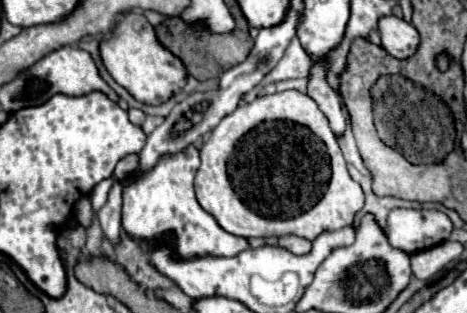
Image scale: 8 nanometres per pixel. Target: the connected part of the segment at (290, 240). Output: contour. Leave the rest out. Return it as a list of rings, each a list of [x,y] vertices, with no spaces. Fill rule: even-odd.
[[[284,235],[278,239],[278,245],[296,253],[296,255],[304,255],[310,251],[310,241],[308,239],[302,239],[302,237],[296,237],[296,235]]]

